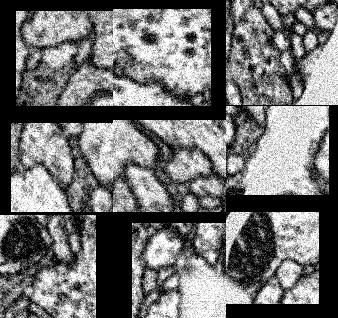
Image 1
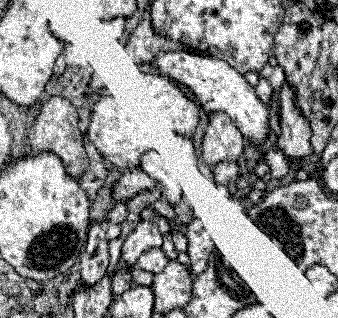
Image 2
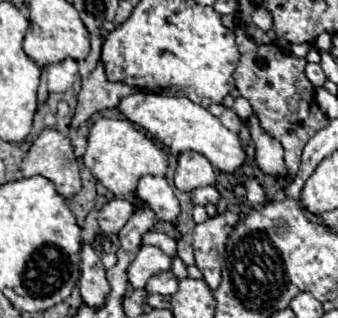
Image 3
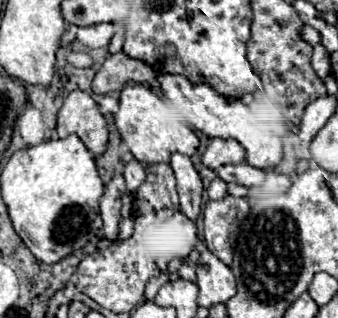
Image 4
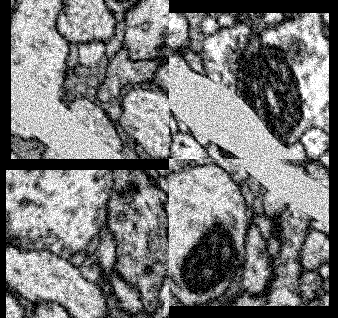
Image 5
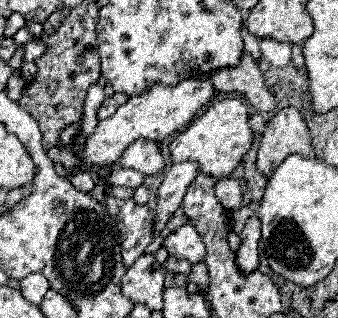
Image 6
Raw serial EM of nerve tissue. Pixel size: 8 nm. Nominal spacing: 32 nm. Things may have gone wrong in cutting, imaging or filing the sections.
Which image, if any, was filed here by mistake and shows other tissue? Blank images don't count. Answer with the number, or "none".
none

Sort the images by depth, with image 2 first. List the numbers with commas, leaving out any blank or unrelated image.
2, 3, 5, 6, 1, 4

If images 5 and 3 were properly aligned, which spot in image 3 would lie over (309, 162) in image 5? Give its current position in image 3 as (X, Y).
(132, 196)

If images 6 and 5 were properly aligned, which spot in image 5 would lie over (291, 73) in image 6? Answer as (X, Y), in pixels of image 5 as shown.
(78, 68)

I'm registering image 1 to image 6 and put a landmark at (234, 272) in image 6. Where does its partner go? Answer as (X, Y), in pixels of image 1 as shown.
(79, 271)

